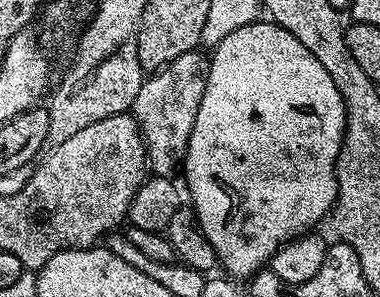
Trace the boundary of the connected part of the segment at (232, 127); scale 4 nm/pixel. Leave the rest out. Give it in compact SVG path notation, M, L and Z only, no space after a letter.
M258 20L231 32L212 51L208 59L209 74L205 77L205 91L203 98L199 100L199 112L195 112L195 122L191 128L189 143L185 148L185 160L183 163L183 174L185 170L185 186L187 198L191 203L191 209L201 225L201 231L207 236L211 248L215 248L220 269L230 279L248 280L262 269L270 261L270 258L281 246L298 235L304 235L312 222L317 222L321 217L328 215L331 210L331 182L325 179L325 165L330 165L331 150L329 154L329 142L336 143L342 137L345 124L345 105L341 103L339 88L335 88L335 80L327 76L327 68L315 60L291 32L278 26L272 20Z

